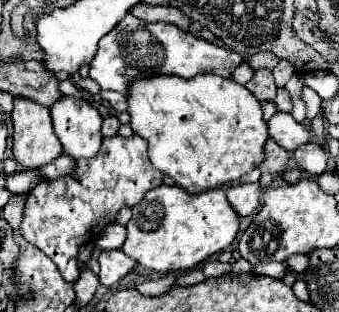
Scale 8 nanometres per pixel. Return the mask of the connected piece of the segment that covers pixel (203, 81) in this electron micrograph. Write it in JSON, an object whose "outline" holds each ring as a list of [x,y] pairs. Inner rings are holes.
{"outline":[[[203,73],[193,77],[191,81],[183,81],[183,77],[143,77],[143,79],[135,79],[129,83],[127,89],[127,111],[131,115],[131,129],[135,135],[143,137],[149,143],[149,159],[153,163],[155,169],[159,169],[163,175],[169,175],[175,179],[175,183],[179,187],[183,187],[189,193],[201,193],[207,189],[217,189],[225,183],[231,183],[235,179],[239,179],[241,175],[249,173],[251,169],[255,169],[259,165],[259,161],[263,161],[263,145],[267,141],[267,123],[263,121],[263,113],[261,113],[261,105],[259,101],[249,93],[249,89],[237,85],[233,79],[223,79],[219,75],[211,75],[211,73]]]}

